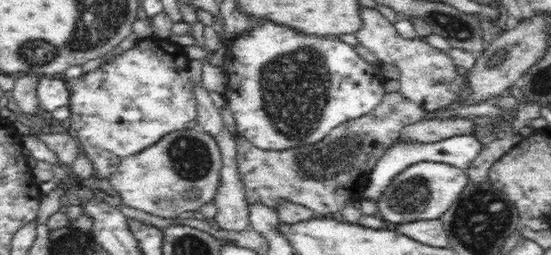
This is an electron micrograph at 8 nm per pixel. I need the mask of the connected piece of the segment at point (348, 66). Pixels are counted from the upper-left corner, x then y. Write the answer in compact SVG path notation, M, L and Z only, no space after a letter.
M262 19L248 20L252 20L252 29L231 38L221 68L227 77L224 95L230 100L236 133L252 145L266 151L280 151L318 144L338 125L372 112L383 101L384 79L378 67L358 56L352 45L341 42L338 36L318 37Z

